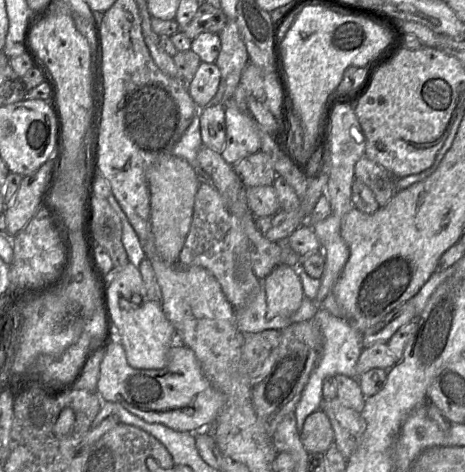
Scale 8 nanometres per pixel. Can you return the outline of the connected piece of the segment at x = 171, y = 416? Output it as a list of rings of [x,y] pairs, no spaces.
[[[177,339],[169,349],[168,363],[162,369],[137,369],[129,365],[124,347],[113,340],[100,364],[96,392],[101,408],[104,403],[121,404],[149,423],[163,424],[176,431],[203,430],[215,421],[225,406],[225,396],[204,375],[195,353]]]

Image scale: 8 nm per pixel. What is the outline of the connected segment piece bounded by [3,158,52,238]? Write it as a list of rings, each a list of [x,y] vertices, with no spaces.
[[[52,158],[43,163],[34,173],[23,176],[10,206],[3,213],[7,223],[7,237],[12,238],[31,220],[40,208],[39,199],[48,181]]]

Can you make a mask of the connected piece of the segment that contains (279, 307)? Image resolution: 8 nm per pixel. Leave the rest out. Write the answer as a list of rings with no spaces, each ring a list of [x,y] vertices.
[[[277,266],[265,279],[264,288],[268,312],[290,317],[300,307],[303,287],[296,267]]]

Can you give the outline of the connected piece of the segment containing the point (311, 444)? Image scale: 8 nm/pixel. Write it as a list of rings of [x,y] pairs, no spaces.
[[[318,409],[307,416],[300,431],[301,441],[311,454],[325,453],[334,445],[334,432],[327,414]]]

